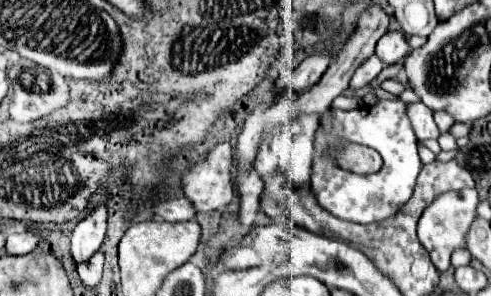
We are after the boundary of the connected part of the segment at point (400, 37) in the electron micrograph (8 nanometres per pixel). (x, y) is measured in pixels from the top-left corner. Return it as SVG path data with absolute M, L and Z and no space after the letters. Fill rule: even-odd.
M389 31L385 33L379 41L377 41L377 49L375 53L379 55L379 59L383 59L385 65L397 63L401 59L407 57L409 53L409 43L407 43L407 35L403 31Z

